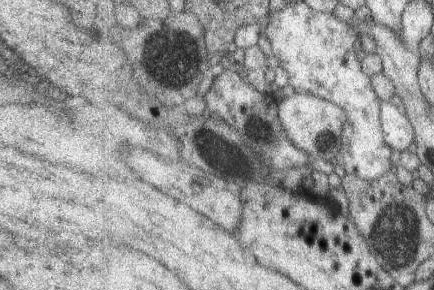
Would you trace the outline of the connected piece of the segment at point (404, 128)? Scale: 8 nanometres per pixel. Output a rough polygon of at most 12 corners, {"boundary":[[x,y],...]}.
{"boundary":[[384,101],[389,146],[404,152],[417,143],[406,109]]}

